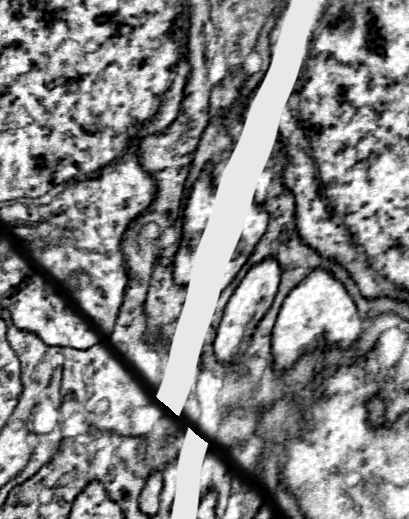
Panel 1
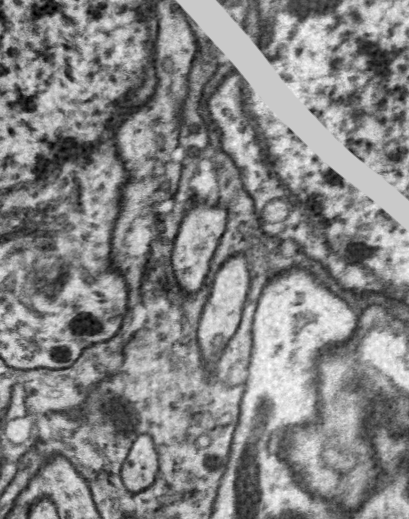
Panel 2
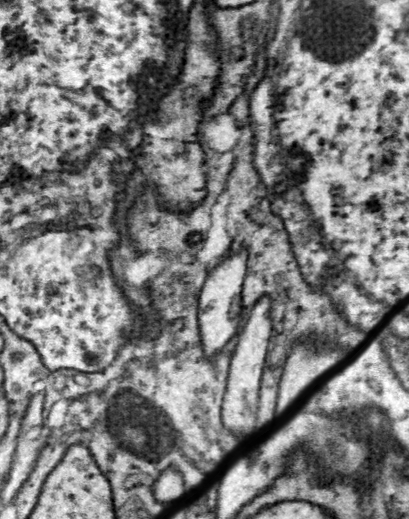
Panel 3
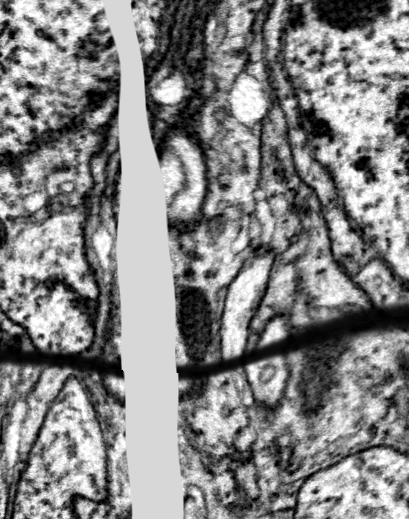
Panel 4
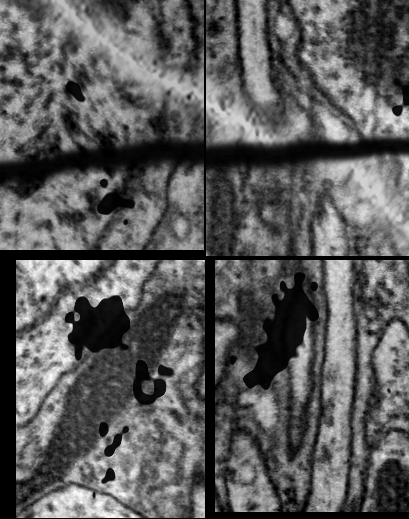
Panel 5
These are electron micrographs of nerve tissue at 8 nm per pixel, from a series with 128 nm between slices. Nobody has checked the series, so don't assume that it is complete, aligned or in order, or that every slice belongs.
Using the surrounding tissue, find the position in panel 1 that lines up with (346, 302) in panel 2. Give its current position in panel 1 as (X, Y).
(363, 330)

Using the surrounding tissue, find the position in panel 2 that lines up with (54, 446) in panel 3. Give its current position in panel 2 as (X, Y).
(28, 437)

